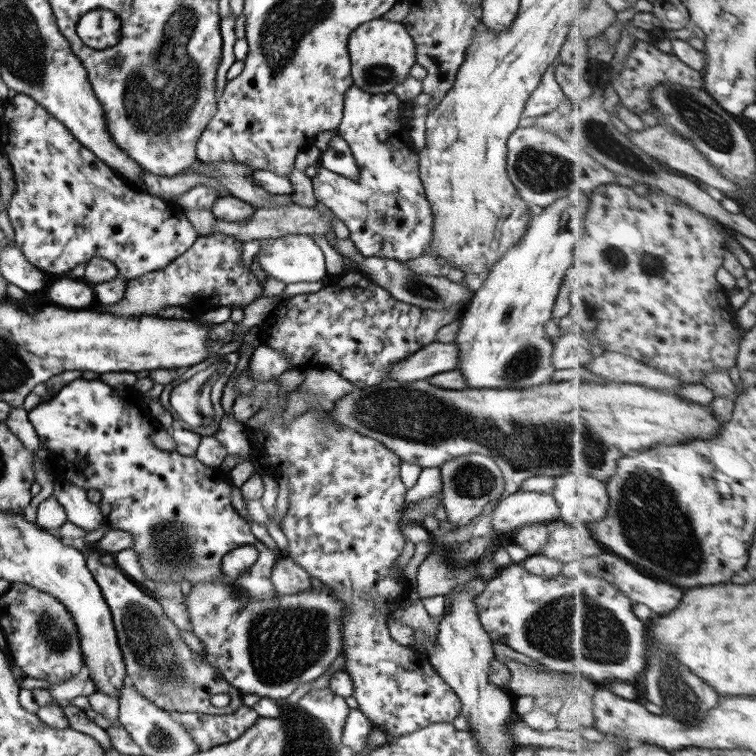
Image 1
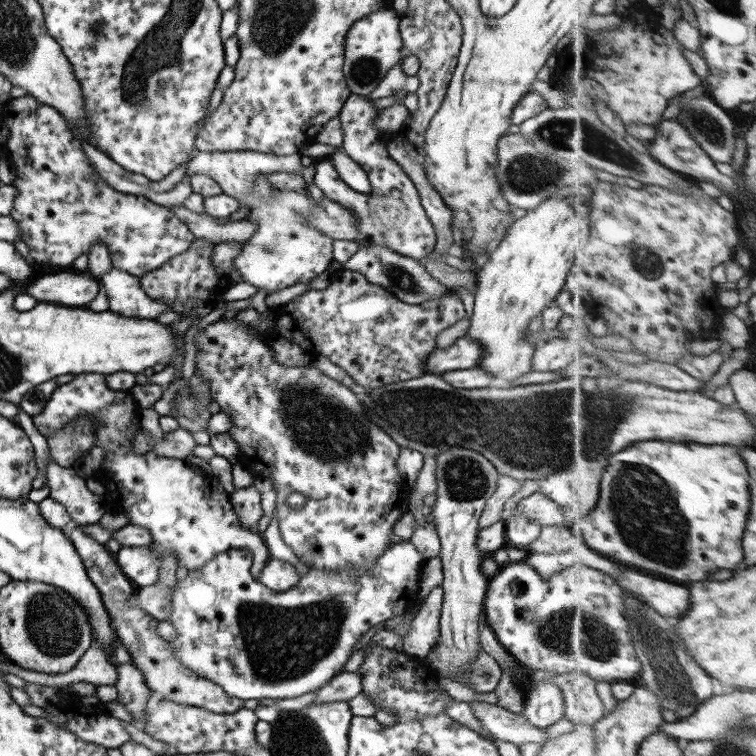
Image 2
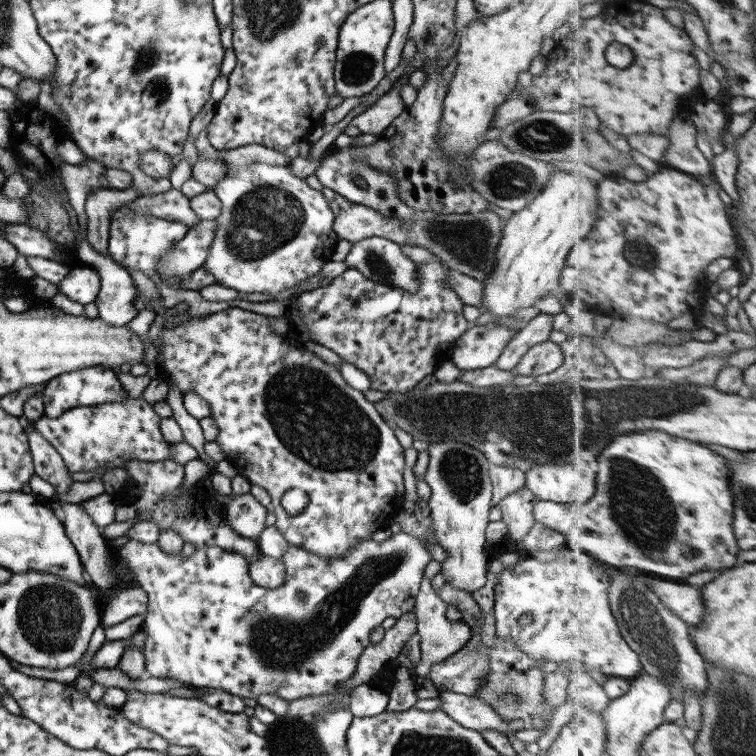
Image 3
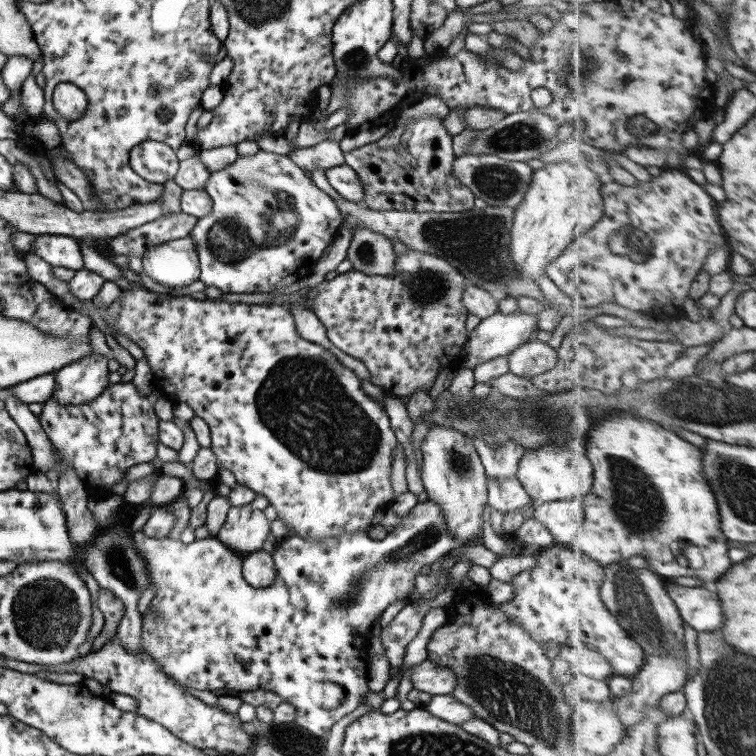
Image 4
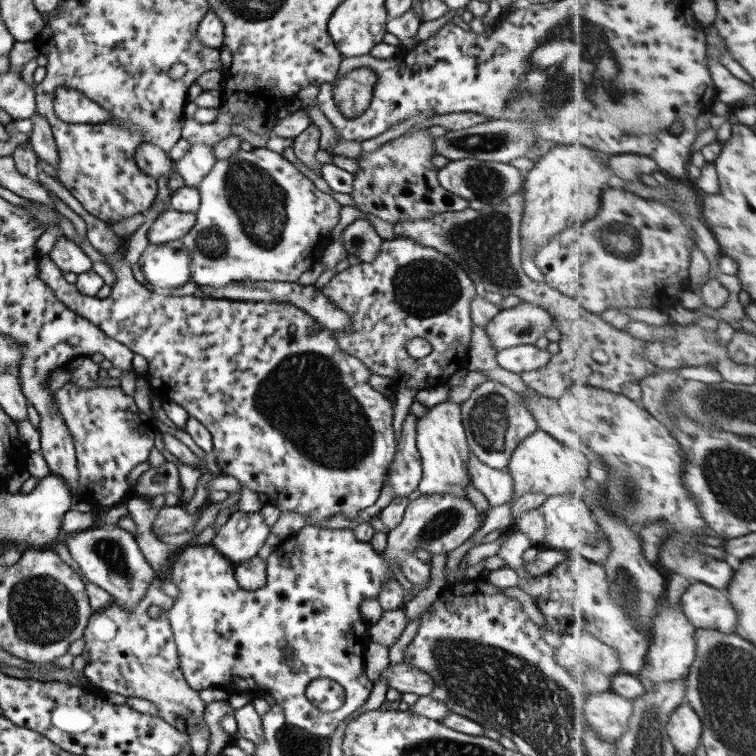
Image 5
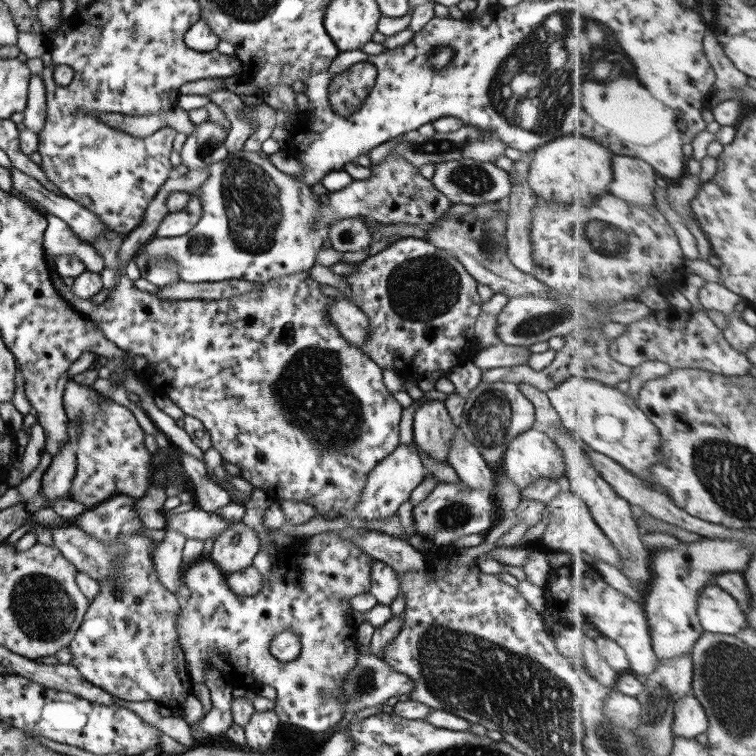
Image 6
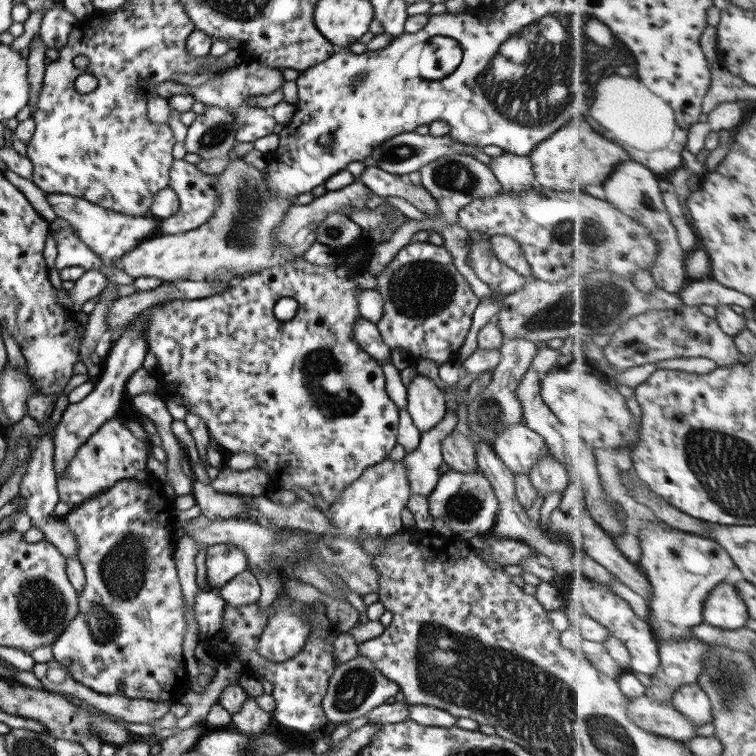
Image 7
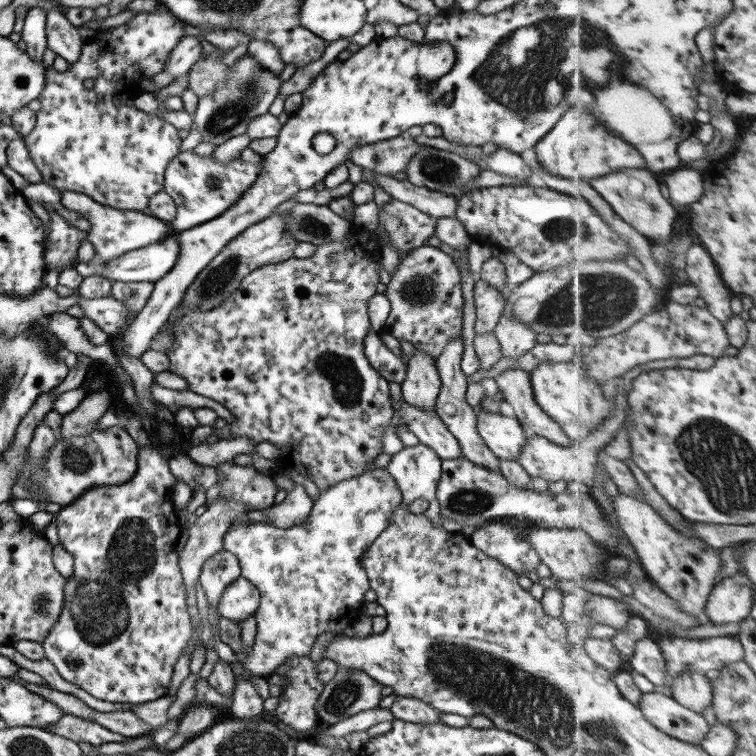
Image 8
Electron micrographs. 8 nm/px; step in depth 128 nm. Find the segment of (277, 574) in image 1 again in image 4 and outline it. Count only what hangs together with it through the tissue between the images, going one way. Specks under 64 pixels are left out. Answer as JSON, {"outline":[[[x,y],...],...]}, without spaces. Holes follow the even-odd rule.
{"outline":[[[258,551],[246,556],[241,559],[240,568],[244,580],[254,588],[269,587],[277,577],[272,555],[268,552]]]}

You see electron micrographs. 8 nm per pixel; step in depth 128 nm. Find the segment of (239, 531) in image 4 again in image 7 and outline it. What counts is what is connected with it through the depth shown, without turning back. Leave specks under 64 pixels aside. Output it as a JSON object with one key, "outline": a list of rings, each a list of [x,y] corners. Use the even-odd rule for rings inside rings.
{"outline":[[[218,544],[206,552],[207,581],[212,590],[224,586],[231,578],[249,568],[244,550],[234,544]]]}

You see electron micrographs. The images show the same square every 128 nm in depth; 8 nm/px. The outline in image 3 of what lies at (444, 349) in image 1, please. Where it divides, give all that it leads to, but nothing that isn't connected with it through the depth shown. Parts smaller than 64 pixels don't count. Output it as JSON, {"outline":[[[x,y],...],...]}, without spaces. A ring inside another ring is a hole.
{"outline":[[[499,324],[474,325],[452,344],[449,360],[461,371],[494,365],[516,330]]]}

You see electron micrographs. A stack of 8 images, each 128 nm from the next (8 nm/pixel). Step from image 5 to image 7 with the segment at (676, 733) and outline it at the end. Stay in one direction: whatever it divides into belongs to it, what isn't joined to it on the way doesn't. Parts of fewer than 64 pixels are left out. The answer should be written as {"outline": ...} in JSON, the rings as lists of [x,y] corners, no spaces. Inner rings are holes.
{"outline":[[[699,682],[680,687],[676,691],[673,705],[698,726],[715,722],[713,700]]]}

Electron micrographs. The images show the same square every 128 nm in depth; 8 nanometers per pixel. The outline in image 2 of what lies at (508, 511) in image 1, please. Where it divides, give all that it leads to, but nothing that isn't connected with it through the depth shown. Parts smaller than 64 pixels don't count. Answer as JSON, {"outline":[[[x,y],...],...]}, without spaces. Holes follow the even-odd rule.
{"outline":[[[536,492],[527,498],[520,500],[517,506],[518,513],[534,514],[536,518],[540,518],[540,524],[542,527],[547,525],[552,526],[567,526],[566,517],[562,513],[562,510],[555,504],[550,498],[546,498],[544,494]]]}

